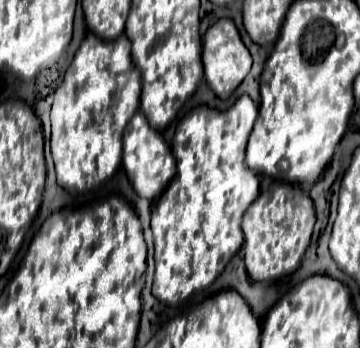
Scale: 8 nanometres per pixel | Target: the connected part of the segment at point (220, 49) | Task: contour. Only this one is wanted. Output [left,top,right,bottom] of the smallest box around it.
[203,18,251,100]

